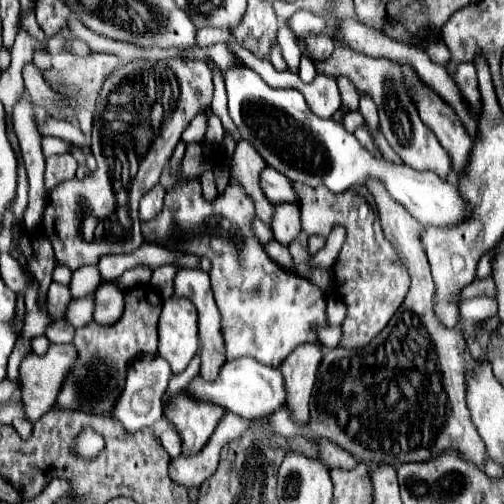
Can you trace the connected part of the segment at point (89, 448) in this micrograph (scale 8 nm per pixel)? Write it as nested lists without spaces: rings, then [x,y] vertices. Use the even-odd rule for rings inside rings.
[[[83,428],[75,438],[75,456],[81,460],[95,458],[105,448],[105,440],[93,428]]]

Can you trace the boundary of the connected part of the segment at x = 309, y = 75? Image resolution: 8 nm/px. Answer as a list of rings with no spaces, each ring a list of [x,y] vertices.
[[[301,56],[299,76],[301,76],[301,80],[303,80],[303,82],[309,82],[309,80],[313,80],[313,76],[315,76],[315,64],[313,64],[313,60],[309,60],[307,56]]]

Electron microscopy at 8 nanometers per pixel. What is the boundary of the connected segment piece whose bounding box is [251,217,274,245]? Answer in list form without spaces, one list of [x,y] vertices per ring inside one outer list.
[[[254,217],[251,224],[255,236],[259,239],[262,245],[269,243],[274,239],[273,232],[269,226],[266,226],[257,217]]]

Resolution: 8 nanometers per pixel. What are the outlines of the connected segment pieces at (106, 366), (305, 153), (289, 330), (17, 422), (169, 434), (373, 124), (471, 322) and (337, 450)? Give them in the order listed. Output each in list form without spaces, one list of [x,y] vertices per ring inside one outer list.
[[[151,286],[129,288],[125,294],[125,312],[113,326],[99,326],[95,322],[77,330],[73,344],[77,346],[79,358],[67,376],[63,390],[57,398],[59,408],[79,408],[93,414],[107,414],[125,384],[125,372],[133,358],[139,354],[157,352],[157,320],[161,314],[163,300]]]
[[[231,68],[223,74],[223,78],[229,96],[229,116],[241,138],[253,144],[263,160],[285,174],[291,182],[307,186],[325,184],[333,192],[345,192],[355,184],[365,184],[367,178],[379,178],[383,180],[387,192],[425,226],[455,226],[471,218],[471,206],[459,192],[459,184],[453,176],[441,178],[435,172],[419,172],[405,164],[375,158],[351,132],[339,128],[333,118],[323,120],[315,116],[299,90],[275,90],[267,86],[251,68]]]
[[[190,178],[177,182],[175,188],[167,190],[165,206],[161,214],[151,222],[143,222],[141,230],[143,230],[145,242],[157,242],[165,248],[207,256],[211,260],[209,276],[211,276],[211,286],[215,292],[221,318],[223,318],[227,358],[233,360],[239,356],[251,356],[265,366],[277,368],[297,346],[319,344],[317,328],[323,328],[329,324],[327,322],[327,298],[321,292],[321,288],[311,284],[307,278],[281,268],[265,254],[263,246],[257,242],[257,238],[253,236],[249,228],[253,214],[255,214],[253,202],[245,194],[239,182],[231,180],[223,194],[219,194],[213,202],[207,202],[202,196],[199,178]]]
[[[15,419],[12,426],[15,426],[15,430],[22,439],[28,439],[32,434],[33,424],[27,419]]]
[[[167,424],[165,432],[159,438],[161,438],[161,444],[169,452],[171,458],[177,458],[181,454],[181,440],[179,440],[179,434],[175,432],[173,424]]]
[[[360,95],[358,110],[371,130],[379,128],[379,116],[376,104],[369,96]]]
[[[475,296],[475,298],[467,298],[461,302],[461,326],[465,332],[469,334],[477,334],[475,332],[475,324],[483,318],[489,318],[489,316],[495,316],[497,314],[497,300],[491,298],[491,296]]]
[[[311,438],[311,442],[317,444],[320,458],[330,469],[351,470],[358,464],[351,454],[332,443],[331,440],[315,440],[315,438]]]

